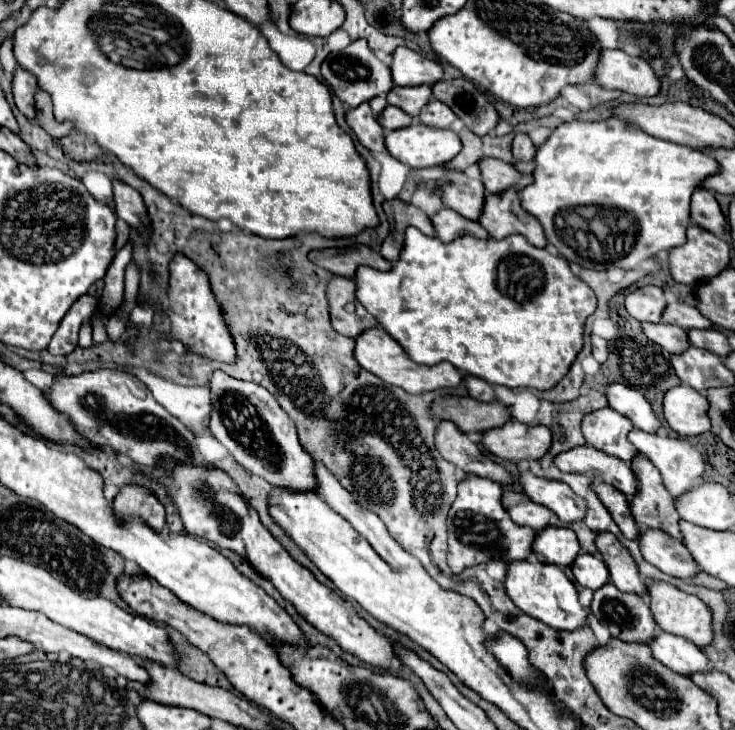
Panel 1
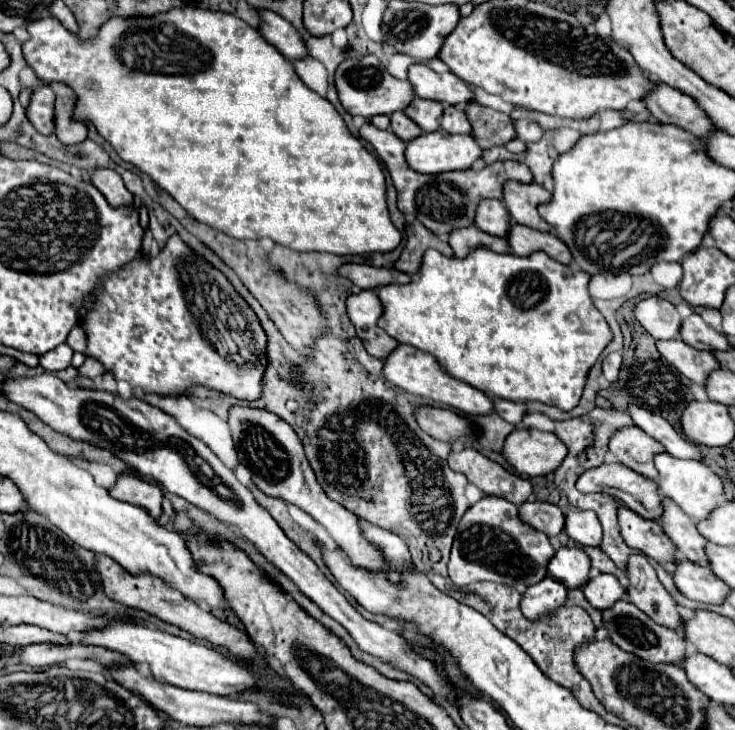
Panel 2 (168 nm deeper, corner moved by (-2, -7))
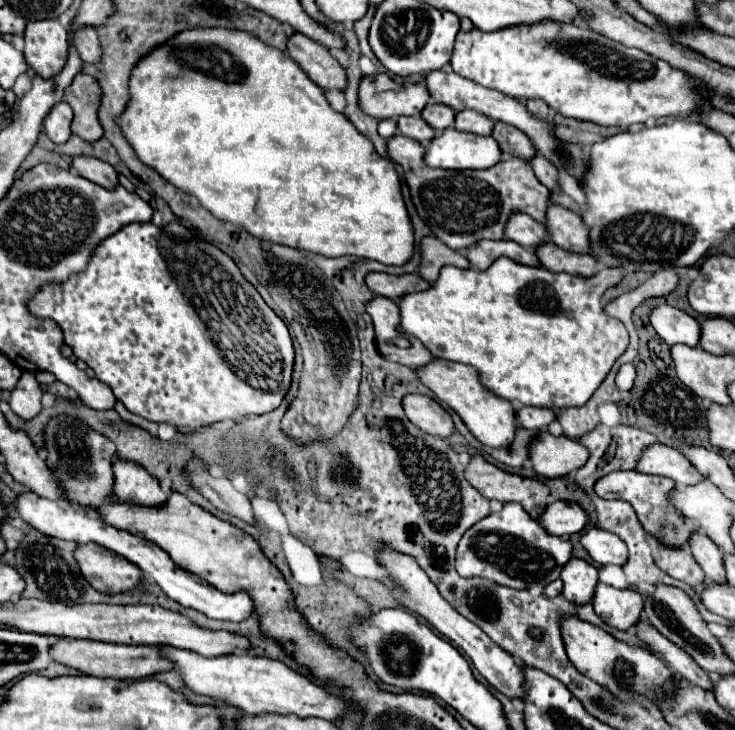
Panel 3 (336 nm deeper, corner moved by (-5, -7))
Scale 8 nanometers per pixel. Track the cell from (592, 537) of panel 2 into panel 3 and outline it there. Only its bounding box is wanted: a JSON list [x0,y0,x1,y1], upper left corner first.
[582,527,628,565]

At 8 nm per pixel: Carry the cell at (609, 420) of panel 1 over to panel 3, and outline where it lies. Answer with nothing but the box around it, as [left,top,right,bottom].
[638,445,704,485]

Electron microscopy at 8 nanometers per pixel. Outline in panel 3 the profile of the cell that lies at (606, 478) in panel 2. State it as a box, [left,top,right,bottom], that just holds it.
[596,471,700,549]

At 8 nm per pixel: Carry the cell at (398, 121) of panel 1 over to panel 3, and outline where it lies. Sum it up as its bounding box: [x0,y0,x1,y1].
[398,115,436,145]

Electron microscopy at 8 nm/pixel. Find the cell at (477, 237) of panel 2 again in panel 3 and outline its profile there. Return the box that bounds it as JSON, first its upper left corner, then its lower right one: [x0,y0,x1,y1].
[468,241,540,271]

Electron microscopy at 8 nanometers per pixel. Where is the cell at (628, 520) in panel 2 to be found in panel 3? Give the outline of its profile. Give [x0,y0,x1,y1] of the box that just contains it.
[658,547,708,591]

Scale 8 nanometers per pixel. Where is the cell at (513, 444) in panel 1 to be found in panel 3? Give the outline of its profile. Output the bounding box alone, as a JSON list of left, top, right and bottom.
[530,431,588,479]

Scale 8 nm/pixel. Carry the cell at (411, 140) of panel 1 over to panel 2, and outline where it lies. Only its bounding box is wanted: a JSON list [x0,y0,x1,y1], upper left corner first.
[405,129,481,175]

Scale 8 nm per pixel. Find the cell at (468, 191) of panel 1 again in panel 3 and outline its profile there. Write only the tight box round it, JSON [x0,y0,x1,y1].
[506,213,548,249]

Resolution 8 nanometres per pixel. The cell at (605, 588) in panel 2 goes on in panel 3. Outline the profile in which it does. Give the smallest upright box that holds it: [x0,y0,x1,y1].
[592,583,644,631]

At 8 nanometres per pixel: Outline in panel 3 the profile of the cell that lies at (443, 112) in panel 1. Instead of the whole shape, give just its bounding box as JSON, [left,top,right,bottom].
[454,109,494,135]

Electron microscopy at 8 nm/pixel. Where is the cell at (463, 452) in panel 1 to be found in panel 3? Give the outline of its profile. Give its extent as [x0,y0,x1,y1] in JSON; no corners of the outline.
[464,455,550,519]

